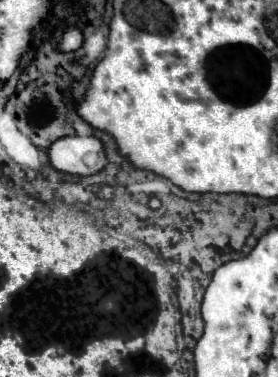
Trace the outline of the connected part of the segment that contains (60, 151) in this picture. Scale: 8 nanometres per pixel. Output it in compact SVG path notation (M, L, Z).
M66 136L50 146L50 164L66 174L90 176L106 162L104 144L96 136Z

